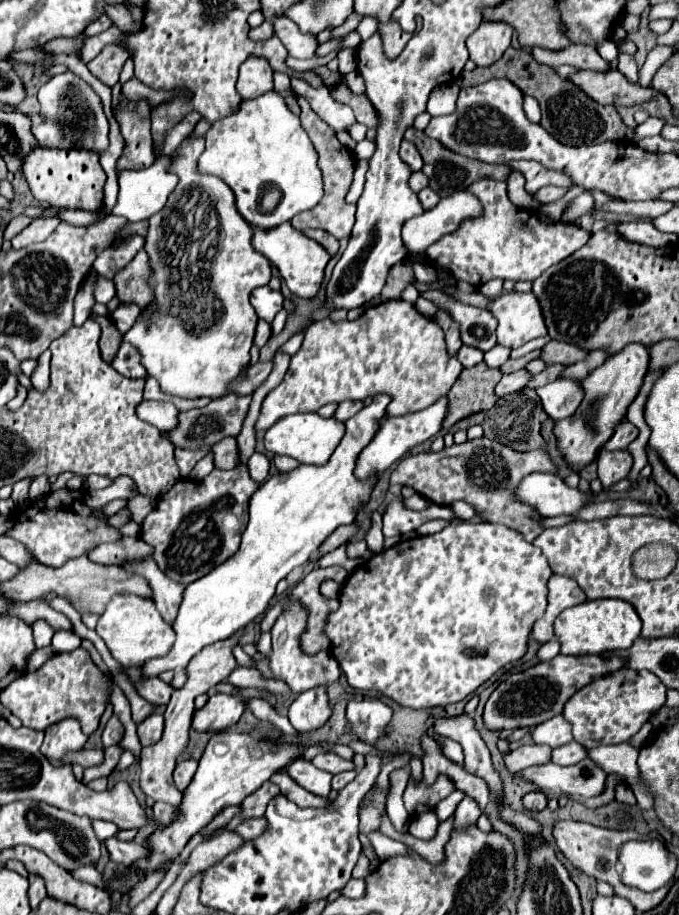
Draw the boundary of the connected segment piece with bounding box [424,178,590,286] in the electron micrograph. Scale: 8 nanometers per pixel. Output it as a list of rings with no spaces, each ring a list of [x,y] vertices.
[[[478,180],[470,186],[484,206],[484,214],[478,220],[466,220],[456,232],[440,238],[434,246],[426,248],[424,256],[430,264],[438,264],[472,286],[482,286],[492,278],[502,280],[536,280],[546,268],[558,264],[566,256],[582,248],[590,234],[564,222],[546,224],[540,220],[536,210],[522,210],[514,206],[506,194],[506,184],[498,180]]]

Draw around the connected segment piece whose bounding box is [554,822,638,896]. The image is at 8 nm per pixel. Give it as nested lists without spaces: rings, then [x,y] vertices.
[[[558,822],[554,826],[554,838],[556,838],[560,852],[564,852],[564,856],[578,870],[586,872],[588,876],[596,880],[608,882],[614,888],[614,894],[618,896],[622,896],[622,882],[616,872],[618,848],[622,846],[622,838],[636,838],[636,836],[638,836],[636,830],[608,830],[608,828],[600,828],[600,826],[592,826],[584,822]]]

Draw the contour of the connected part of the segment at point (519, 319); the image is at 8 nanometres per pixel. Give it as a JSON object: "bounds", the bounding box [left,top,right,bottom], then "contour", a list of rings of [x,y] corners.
{"bounds":[452,292,546,350],"contour":[[[480,292],[478,294],[452,294],[454,300],[462,302],[462,304],[472,304],[478,308],[486,308],[494,314],[494,318],[498,320],[498,344],[514,350],[520,348],[522,344],[526,344],[528,340],[546,336],[546,326],[544,326],[544,318],[542,318],[542,310],[538,300],[534,298],[532,292],[520,294],[520,292],[504,292],[500,298],[496,300],[488,300],[484,298]]]}

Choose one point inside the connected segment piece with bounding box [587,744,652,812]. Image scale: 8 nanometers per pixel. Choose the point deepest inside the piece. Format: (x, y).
(623, 759)

